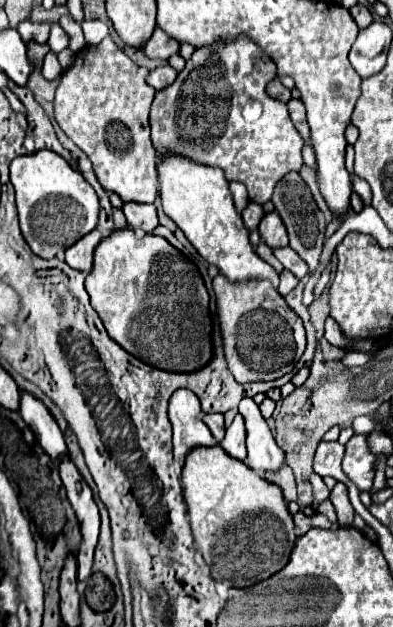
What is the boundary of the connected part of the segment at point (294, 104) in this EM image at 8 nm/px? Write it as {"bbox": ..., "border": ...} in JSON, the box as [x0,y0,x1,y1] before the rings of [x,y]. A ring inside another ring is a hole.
{"bbox":[287,99,311,145],"border":[[[291,99],[287,103],[289,107],[289,115],[297,127],[297,131],[301,133],[301,137],[305,139],[307,145],[311,145],[311,139],[309,139],[309,125],[307,125],[307,119],[305,119],[305,105],[299,101],[299,99]]]}

